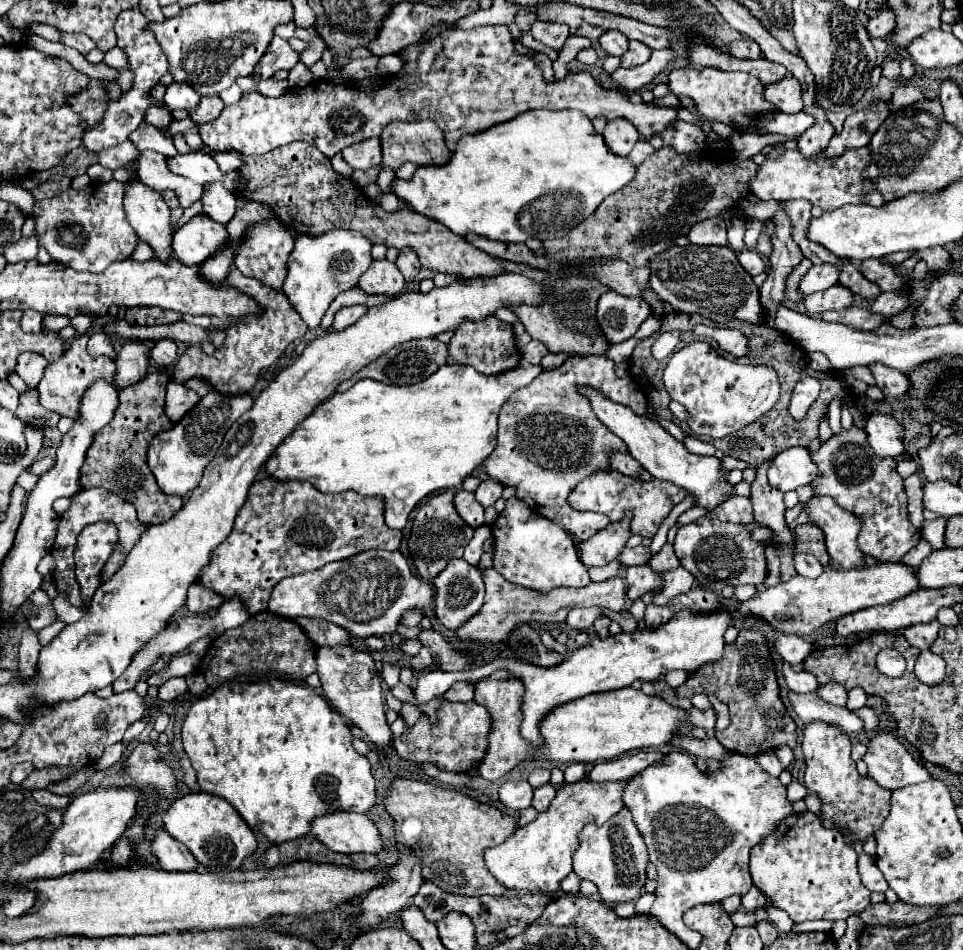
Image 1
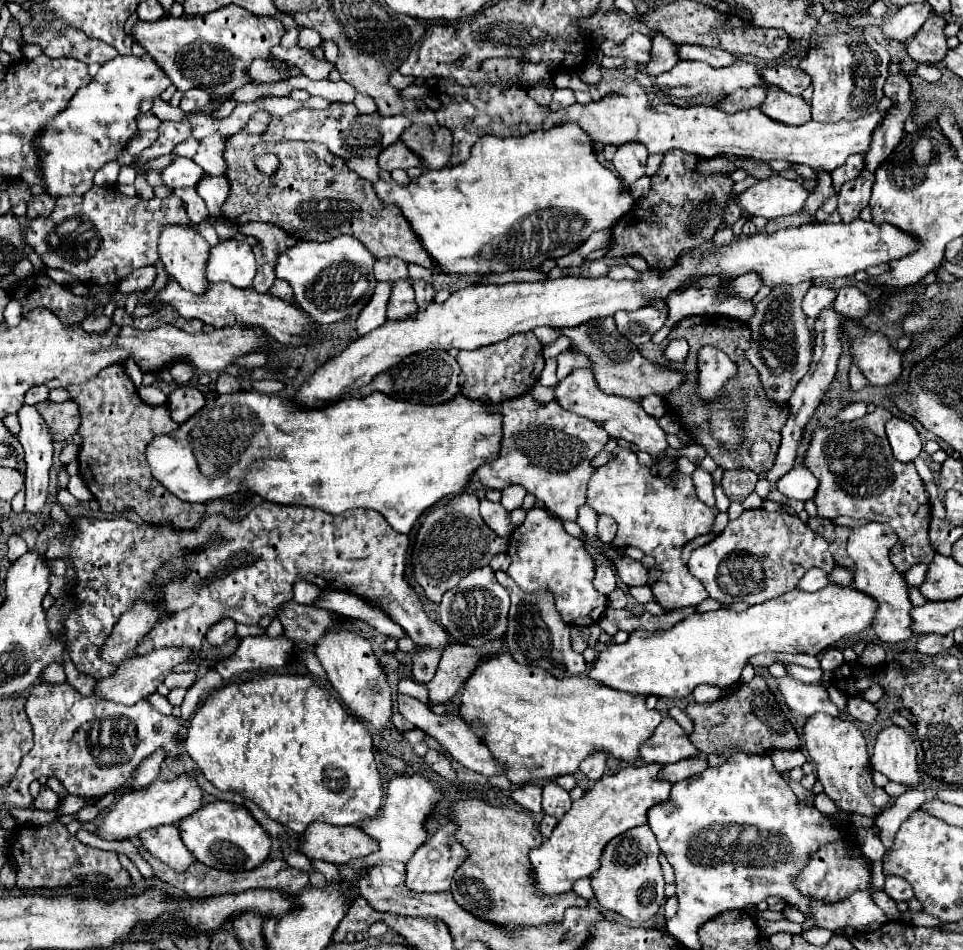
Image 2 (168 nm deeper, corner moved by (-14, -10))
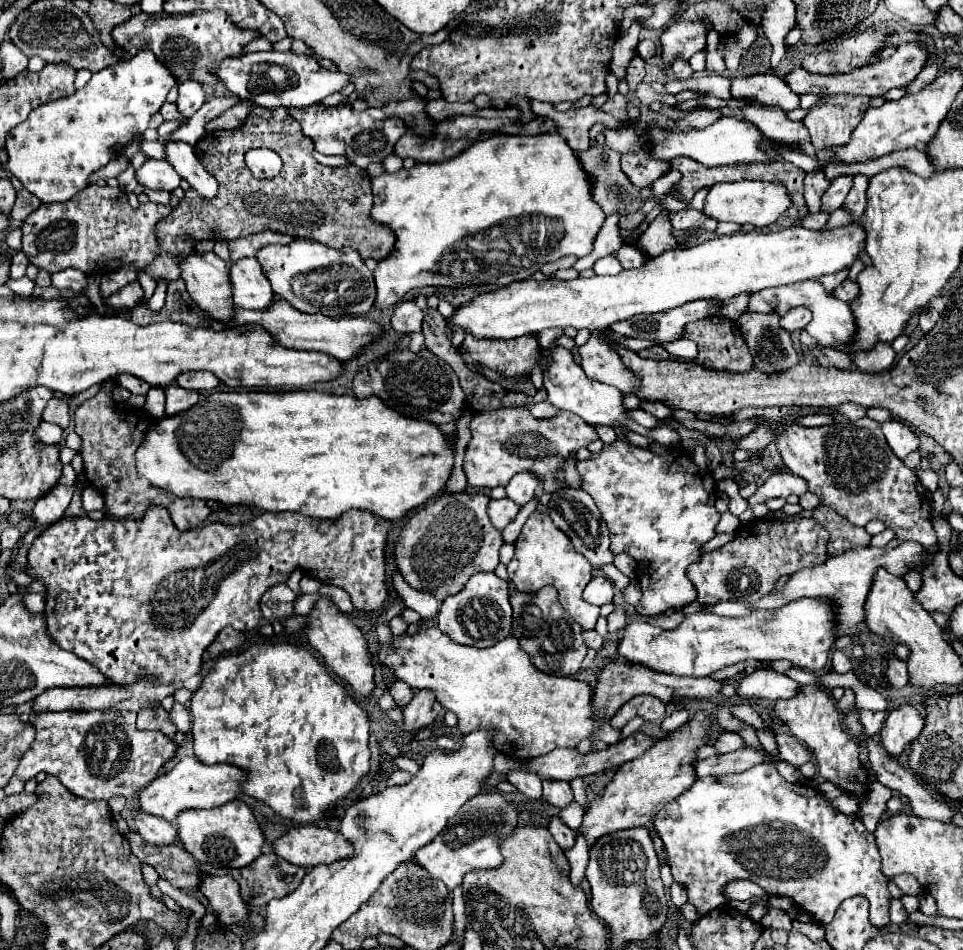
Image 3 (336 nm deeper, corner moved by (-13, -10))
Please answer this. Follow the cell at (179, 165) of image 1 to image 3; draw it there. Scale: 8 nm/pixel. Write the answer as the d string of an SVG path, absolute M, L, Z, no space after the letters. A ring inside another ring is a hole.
M146 159L146 163L140 169L136 169L136 181L146 189L174 191L180 185L180 175L172 169L168 161Z

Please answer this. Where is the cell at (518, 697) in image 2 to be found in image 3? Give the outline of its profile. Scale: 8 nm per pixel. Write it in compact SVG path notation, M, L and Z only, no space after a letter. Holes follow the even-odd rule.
M430 627L414 635L396 635L388 645L378 643L378 661L388 667L394 677L406 681L412 689L430 689L446 711L456 713L462 733L472 733L480 727L494 727L500 753L514 759L534 759L550 753L556 747L576 747L582 739L602 739L606 745L614 745L620 739L620 731L612 729L608 721L602 727L596 725L590 703L592 693L586 683L572 677L546 675L534 669L514 635L506 637L490 649L476 649L454 643L438 627Z

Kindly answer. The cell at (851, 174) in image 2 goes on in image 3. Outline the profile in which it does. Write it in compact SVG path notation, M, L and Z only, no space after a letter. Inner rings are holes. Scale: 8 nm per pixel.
M840 175L840 177L836 177L830 183L830 187L826 189L826 193L822 195L822 207L820 207L820 211L832 213L832 211L840 209L842 203L844 203L844 199L846 199L846 195L848 195L848 191L850 191L850 187L852 187L852 175Z

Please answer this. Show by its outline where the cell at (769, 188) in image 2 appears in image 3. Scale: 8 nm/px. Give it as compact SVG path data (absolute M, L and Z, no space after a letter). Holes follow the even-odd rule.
M736 181L736 183L716 183L710 187L702 213L716 221L730 223L750 223L758 229L772 225L788 207L792 205L788 191L782 183L764 183L764 181Z

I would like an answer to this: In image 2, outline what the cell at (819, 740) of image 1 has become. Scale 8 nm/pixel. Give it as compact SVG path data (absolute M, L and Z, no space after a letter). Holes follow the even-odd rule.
M817 713L815 717L809 717L803 727L803 743L817 767L817 777L823 783L825 795L829 795L841 811L859 813L875 819L885 809L895 805L895 799L891 795L873 785L867 743L855 723L841 717Z

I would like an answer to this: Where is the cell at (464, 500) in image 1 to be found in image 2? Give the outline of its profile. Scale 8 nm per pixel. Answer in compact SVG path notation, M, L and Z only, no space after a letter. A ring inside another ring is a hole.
M481 499L479 511L481 511L481 517L491 531L495 531L503 539L507 539L511 535L513 525L509 521L509 511L505 511L499 503L491 503L487 499Z

